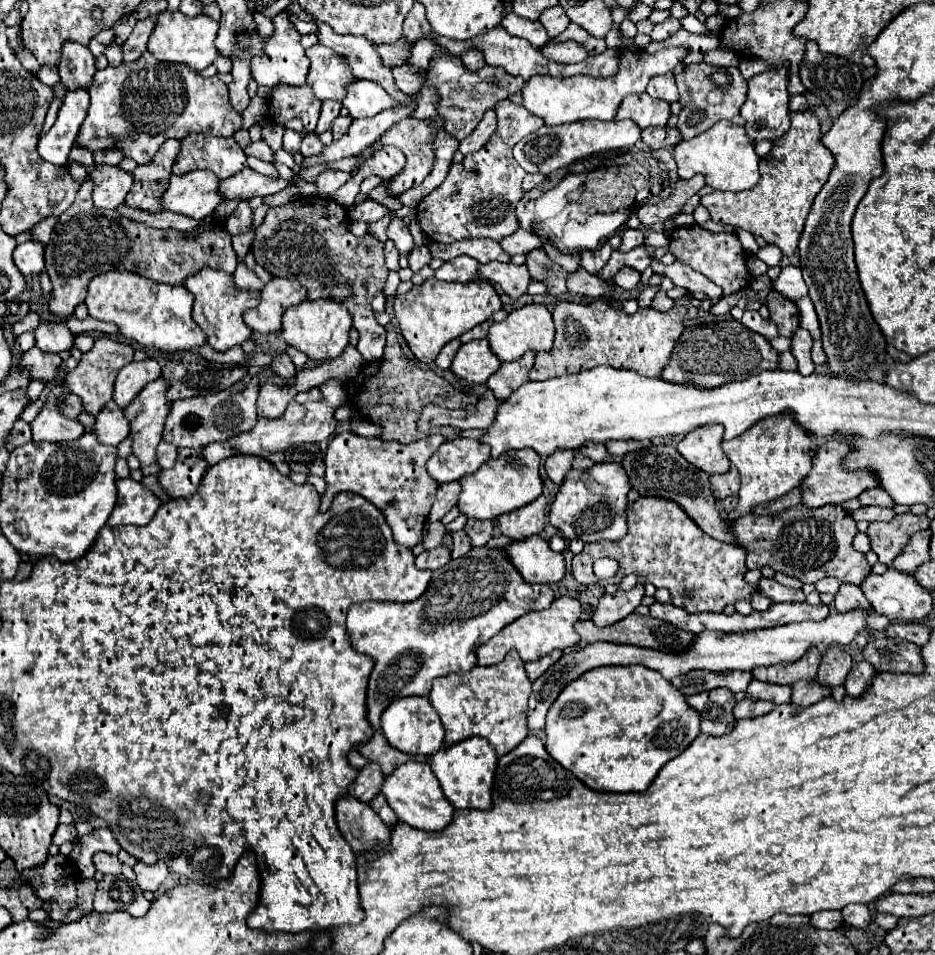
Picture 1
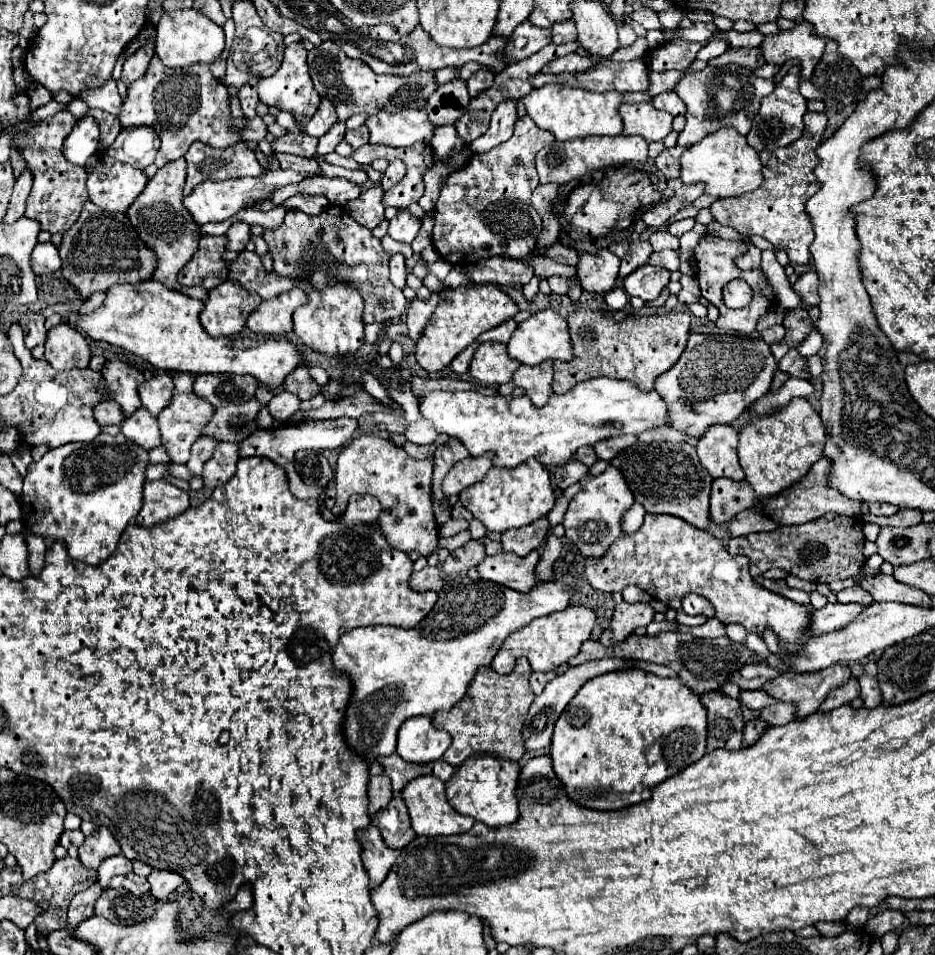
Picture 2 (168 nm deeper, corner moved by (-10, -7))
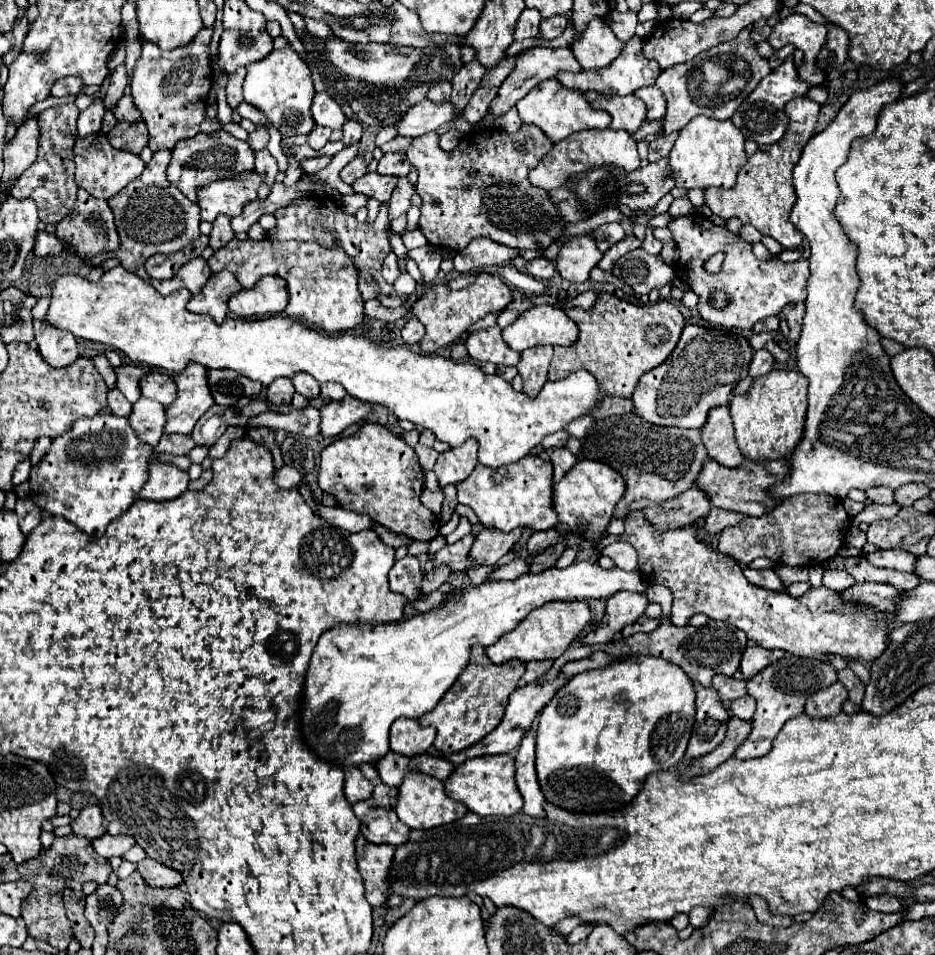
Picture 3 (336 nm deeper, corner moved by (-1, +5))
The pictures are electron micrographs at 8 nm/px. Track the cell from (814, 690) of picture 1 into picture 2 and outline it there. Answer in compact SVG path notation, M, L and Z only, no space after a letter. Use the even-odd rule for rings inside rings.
M778 701L776 705L770 705L768 709L762 709L760 719L768 721L770 725L788 725L796 719L796 705Z

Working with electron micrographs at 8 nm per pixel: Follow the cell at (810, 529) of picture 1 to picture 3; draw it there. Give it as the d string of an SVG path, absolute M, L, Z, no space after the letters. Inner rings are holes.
M799 495L783 499L775 509L761 517L745 517L741 523L727 527L719 537L719 551L747 565L757 557L767 557L781 565L817 567L837 555L845 543L851 519L843 509L843 501L827 495Z

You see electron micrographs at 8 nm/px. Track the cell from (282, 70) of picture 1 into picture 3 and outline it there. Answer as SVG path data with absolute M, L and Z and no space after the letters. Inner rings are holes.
M291 47L271 51L263 61L247 65L247 75L243 81L243 99L263 111L283 137L309 135L315 129L315 121L311 115L313 97L315 87L311 79L311 69L299 59L299 55Z

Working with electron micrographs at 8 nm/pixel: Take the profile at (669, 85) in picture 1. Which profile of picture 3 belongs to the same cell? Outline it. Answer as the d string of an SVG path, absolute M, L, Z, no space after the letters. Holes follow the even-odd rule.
M655 85L651 87L643 87L639 91L635 91L635 97L639 97L645 105L647 105L647 115L645 121L661 121L663 113L665 113L665 101L663 95L659 93L659 89Z

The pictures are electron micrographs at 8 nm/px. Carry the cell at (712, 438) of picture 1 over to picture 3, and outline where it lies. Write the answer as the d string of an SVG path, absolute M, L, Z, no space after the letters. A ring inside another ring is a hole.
M727 405L711 409L707 417L707 425L701 431L703 431L703 443L711 459L727 467L735 467L743 463L745 457L737 447L735 429L733 429L733 421Z

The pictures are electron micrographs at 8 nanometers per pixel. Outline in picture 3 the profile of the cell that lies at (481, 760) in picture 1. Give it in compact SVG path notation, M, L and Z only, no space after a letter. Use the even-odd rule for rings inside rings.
M485 755L467 759L459 767L455 767L455 773L445 781L445 793L451 799L467 805L471 813L477 813L481 817L509 817L523 809L523 797L515 785L515 761L511 755Z

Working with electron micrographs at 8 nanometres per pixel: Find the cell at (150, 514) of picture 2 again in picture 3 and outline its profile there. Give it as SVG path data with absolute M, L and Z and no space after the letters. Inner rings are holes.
M153 461L149 471L149 481L139 491L139 497L149 501L177 499L187 489L187 483L189 483L187 471L175 467L173 463Z

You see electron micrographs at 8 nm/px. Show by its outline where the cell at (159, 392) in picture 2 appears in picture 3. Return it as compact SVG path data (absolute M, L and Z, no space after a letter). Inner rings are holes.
M153 371L147 377L143 377L141 393L143 393L143 397L155 399L165 407L169 407L177 399L177 387L175 387L173 377L167 373L161 373L161 371Z

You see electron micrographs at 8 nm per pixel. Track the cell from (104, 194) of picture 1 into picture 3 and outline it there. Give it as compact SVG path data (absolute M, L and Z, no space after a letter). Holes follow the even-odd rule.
M93 133L93 135L85 135L79 137L79 141L75 143L75 179L77 183L87 189L93 197L97 199L111 199L115 193L119 193L119 189L123 189L127 183L135 181L143 169L145 163L139 155L131 153L131 151L123 151L123 149L115 149L105 133Z

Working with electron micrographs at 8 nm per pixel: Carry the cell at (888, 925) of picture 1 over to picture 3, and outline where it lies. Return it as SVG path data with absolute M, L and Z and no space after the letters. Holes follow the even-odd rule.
M873 895L865 899L867 907L873 911L881 911L881 913L895 913L901 909L901 901L893 895Z

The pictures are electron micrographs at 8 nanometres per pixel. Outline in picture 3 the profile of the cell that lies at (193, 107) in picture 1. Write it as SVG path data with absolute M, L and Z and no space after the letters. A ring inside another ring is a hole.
M201 29L197 37L173 51L163 51L155 43L143 43L143 53L135 65L131 95L147 127L151 127L151 151L173 149L177 141L195 137L203 121L205 101L211 89L211 59L209 43L213 29Z

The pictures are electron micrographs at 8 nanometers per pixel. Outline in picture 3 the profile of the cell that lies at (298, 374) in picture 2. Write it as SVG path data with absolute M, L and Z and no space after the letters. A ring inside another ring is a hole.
M297 373L293 377L293 385L295 385L297 393L307 397L307 399L317 399L319 397L319 383L307 373Z

